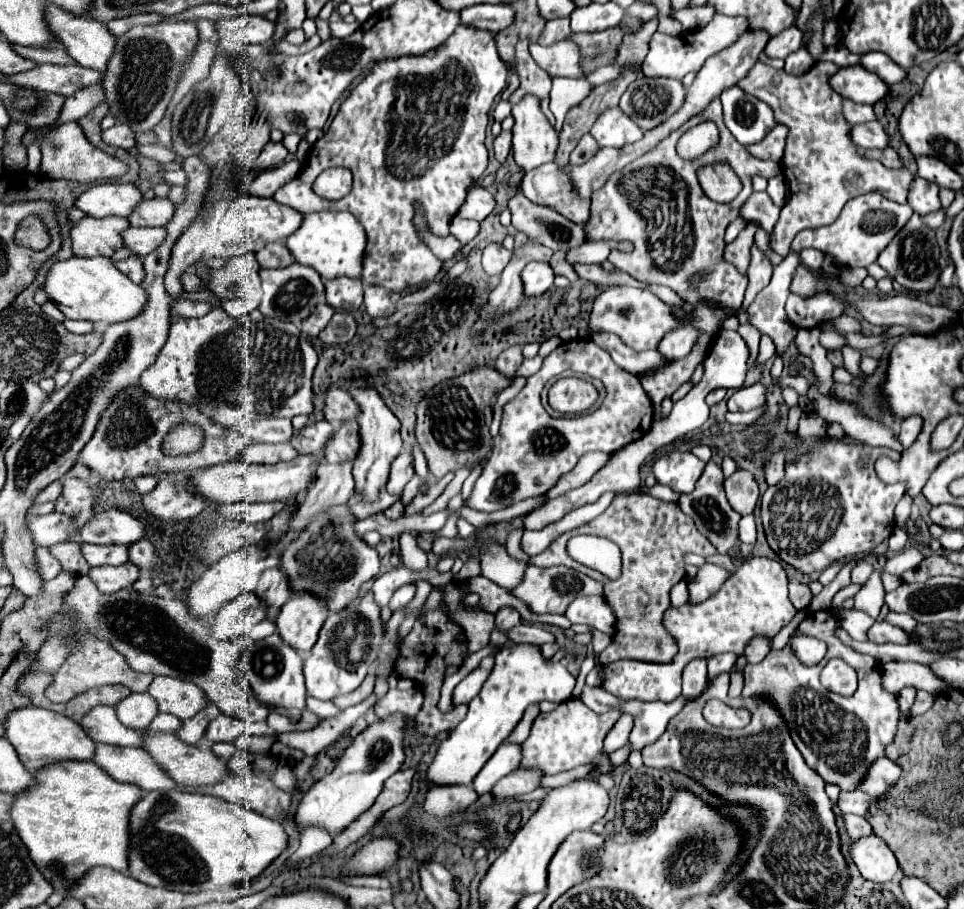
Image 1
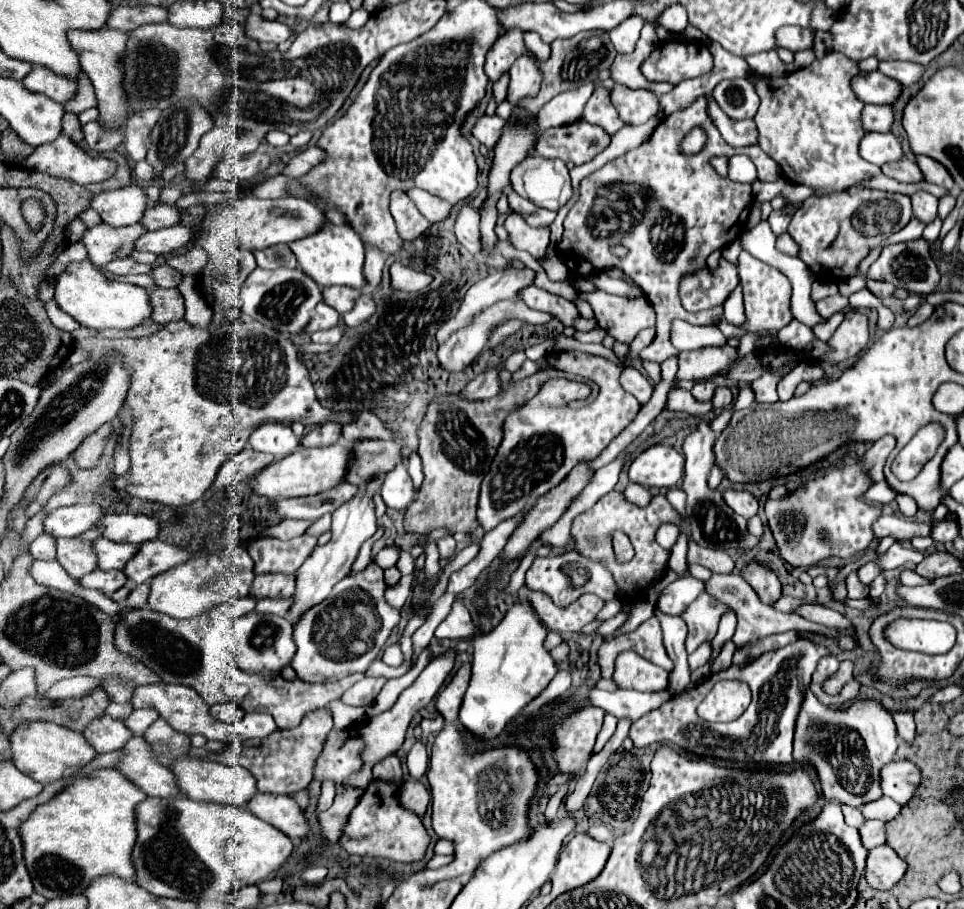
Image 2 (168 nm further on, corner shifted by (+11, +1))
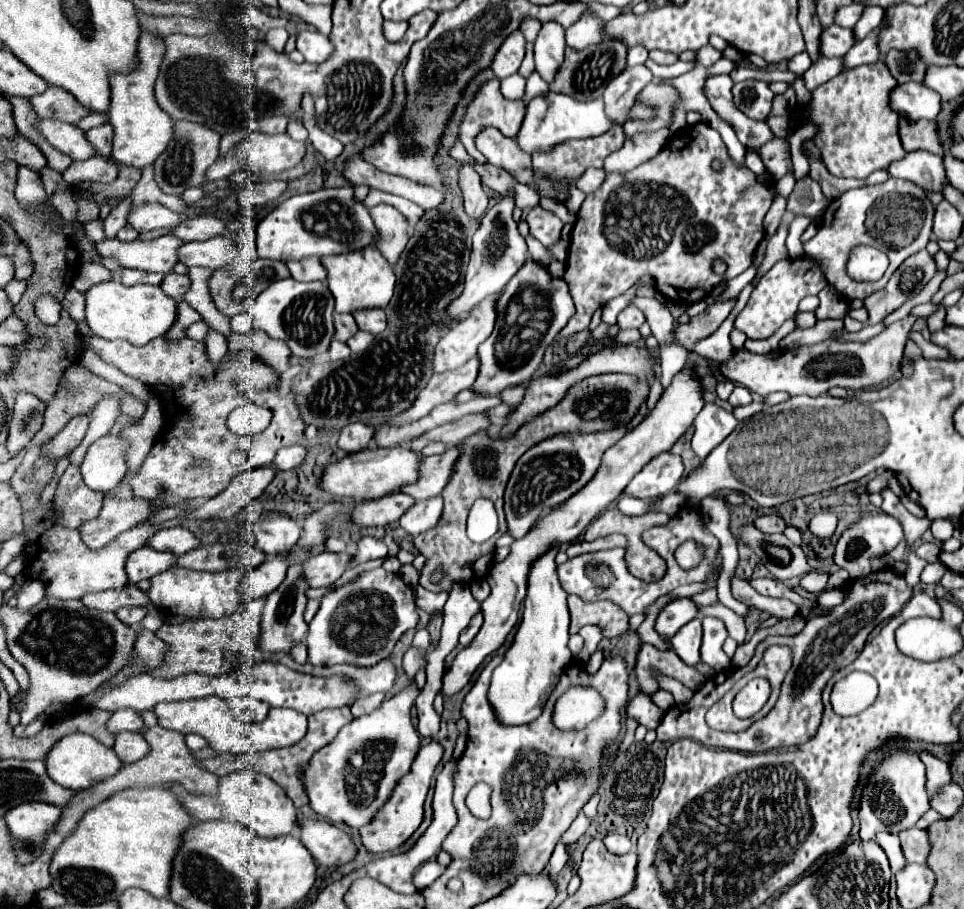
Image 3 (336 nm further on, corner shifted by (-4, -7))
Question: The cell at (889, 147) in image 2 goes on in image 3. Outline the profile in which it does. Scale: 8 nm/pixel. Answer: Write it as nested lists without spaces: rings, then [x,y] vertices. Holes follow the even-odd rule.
[[[928,151],[908,153],[904,159],[894,161],[888,171],[892,177],[914,181],[920,187],[924,187],[928,191],[936,191],[936,193],[940,189],[944,189],[944,185],[948,185],[942,157],[932,155]]]

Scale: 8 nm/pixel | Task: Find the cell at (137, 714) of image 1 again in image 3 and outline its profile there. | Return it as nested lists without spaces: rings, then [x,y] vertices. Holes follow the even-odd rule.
[[[120,709],[116,713],[112,713],[112,717],[108,719],[108,731],[112,735],[118,735],[122,731],[140,731],[144,727],[140,715],[132,709]]]

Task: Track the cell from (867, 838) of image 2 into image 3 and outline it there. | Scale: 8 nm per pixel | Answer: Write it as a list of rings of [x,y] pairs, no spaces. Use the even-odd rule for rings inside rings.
[[[908,829],[900,833],[900,843],[902,843],[902,851],[906,855],[908,863],[918,863],[918,865],[926,865],[926,859],[930,855],[930,839],[928,839],[928,831],[922,829]]]

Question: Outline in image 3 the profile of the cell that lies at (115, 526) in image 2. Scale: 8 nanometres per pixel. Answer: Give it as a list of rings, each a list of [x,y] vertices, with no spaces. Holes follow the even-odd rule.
[[[172,527],[172,529],[162,529],[154,537],[150,537],[148,545],[156,551],[168,551],[174,555],[184,555],[196,547],[200,547],[200,539],[194,537],[192,531],[184,527]]]

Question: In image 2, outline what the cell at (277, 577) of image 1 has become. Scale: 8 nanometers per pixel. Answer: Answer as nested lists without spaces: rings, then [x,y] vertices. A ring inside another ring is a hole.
[[[303,533],[299,537],[293,537],[289,541],[273,539],[273,537],[259,537],[249,541],[247,553],[255,563],[255,575],[261,573],[295,573],[305,557],[313,551],[317,545],[315,535]]]

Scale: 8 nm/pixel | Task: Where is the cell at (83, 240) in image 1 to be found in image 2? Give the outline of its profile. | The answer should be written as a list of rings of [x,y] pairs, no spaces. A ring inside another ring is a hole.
[[[99,223],[85,229],[81,241],[93,265],[107,265],[117,257],[127,257],[133,251],[135,239],[143,233],[145,227],[141,223],[127,227],[111,227],[107,223]]]

